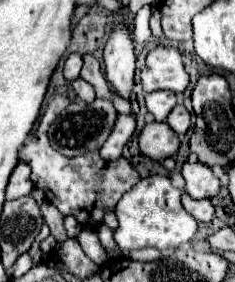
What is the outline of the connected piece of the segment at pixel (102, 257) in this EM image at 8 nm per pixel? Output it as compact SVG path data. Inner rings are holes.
M83 228L80 234L76 236L76 240L80 242L82 250L84 250L90 258L94 258L94 262L96 262L98 266L102 266L102 264L106 262L106 250L104 250L104 246L102 246L100 240L98 240L96 228Z

